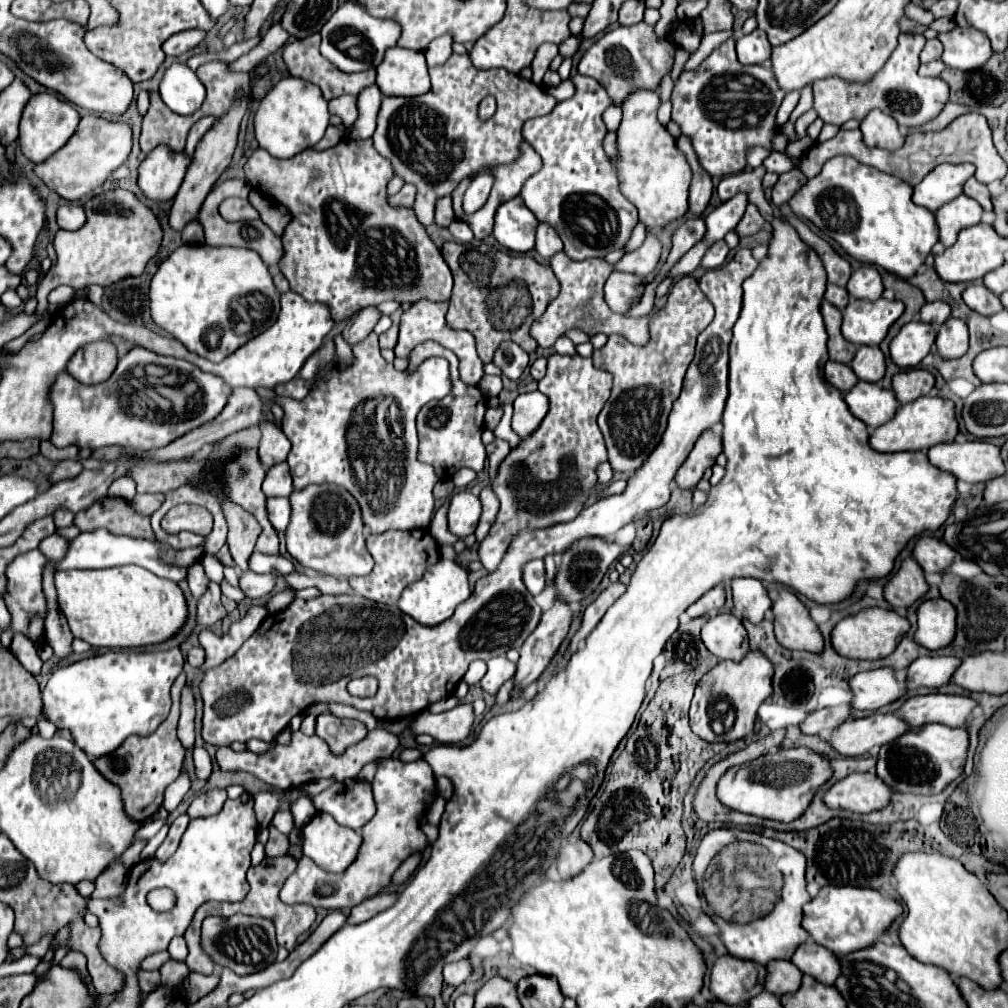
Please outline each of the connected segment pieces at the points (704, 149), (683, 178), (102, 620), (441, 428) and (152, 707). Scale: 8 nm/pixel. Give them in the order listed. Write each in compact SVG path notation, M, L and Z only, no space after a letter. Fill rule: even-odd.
M735 35L721 43L695 71L683 71L679 78L681 86L674 86L671 94L671 119L681 127L683 135L691 137L691 145L701 161L701 167L709 171L711 177L725 177L745 169L745 149L751 145L771 147L771 137L775 135L775 115L785 97L773 79L771 69L761 65L741 65L735 55Z
M637 89L625 101L623 123L617 131L619 161L615 161L619 173L621 193L639 209L639 221L647 227L663 227L687 213L687 189L691 183L691 169L675 145L669 131L657 121L659 95L649 89Z
M139 565L101 571L55 571L57 599L73 637L93 647L143 647L169 639L187 617L185 597L177 583L155 577Z
M429 341L421 343L413 349L411 361L407 369L417 369L427 357L445 357L449 361L451 369L451 381L453 381L453 391L441 399L441 401L429 401L417 415L417 431L419 431L419 459L423 463L433 465L439 473L449 473L451 469L459 467L469 467L473 471L481 471L485 465L485 445L481 443L481 433L483 433L483 419L487 411L487 397L483 395L481 389L475 385L465 385L459 377L459 359L453 351L447 351L445 347Z
M179 647L171 651L109 651L53 669L43 689L43 713L59 729L67 727L87 757L115 751L129 735L151 735L171 709L169 689L183 671Z

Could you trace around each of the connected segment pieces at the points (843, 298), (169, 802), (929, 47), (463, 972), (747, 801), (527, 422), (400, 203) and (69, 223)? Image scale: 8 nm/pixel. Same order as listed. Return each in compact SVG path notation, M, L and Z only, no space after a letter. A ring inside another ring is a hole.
M827 283L825 299L827 299L829 303L833 303L835 307L845 309L847 299L849 299L849 293L847 293L847 289L845 289L845 287L839 287L839 285L833 285L833 283Z
M187 771L185 773L181 773L179 777L177 777L177 781L173 781L167 789L165 789L165 801L163 801L163 807L171 813L171 811L175 811L177 809L177 805L181 803L181 799L183 799L183 795L189 791L189 775L187 775Z
M929 39L921 51L921 63L929 63L935 59L941 59L943 53L943 45L939 39Z
M467 959L449 963L449 965L445 965L445 969L443 969L443 979L445 979L445 983L447 983L447 985L453 985L453 987L459 987L469 975L471 975L471 965L469 965Z
M779 749L729 769L717 783L717 799L733 811L789 823L803 815L819 785L823 785L829 777L829 761L811 749Z
M541 391L521 393L513 401L513 407L513 431L519 437L527 437L537 429L537 425L543 421L547 413L547 397Z
M405 183L405 185L401 187L401 191L395 193L395 195L389 195L387 201L389 201L389 205L393 205L393 207L411 207L413 201L415 201L415 189L413 189L413 185Z
M65 205L65 207L59 207L59 211L57 211L57 223L65 231L81 229L85 225L85 221L87 221L87 217L85 217L85 209L81 205Z

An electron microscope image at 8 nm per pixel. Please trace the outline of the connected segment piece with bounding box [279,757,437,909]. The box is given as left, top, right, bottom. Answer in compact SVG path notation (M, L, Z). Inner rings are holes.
M393 757L379 759L375 781L371 786L377 803L377 813L363 827L363 845L359 849L357 859L349 865L349 871L329 873L321 869L313 859L301 857L297 861L297 869L289 875L279 893L280 899L283 899L287 905L307 903L325 909L355 907L367 897L379 893L383 885L391 881L391 875L405 857L409 857L413 851L421 847L425 849L427 839L419 829L419 817L437 797L435 775L431 767L421 759L413 763L403 763Z

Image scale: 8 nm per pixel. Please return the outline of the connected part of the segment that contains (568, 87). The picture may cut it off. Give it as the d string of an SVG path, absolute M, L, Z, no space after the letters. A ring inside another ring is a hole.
M565 79L565 81L561 81L561 85L557 85L557 87L549 87L547 91L549 91L557 101L563 101L563 99L573 97L575 87L573 87L573 81L571 81L571 79Z

